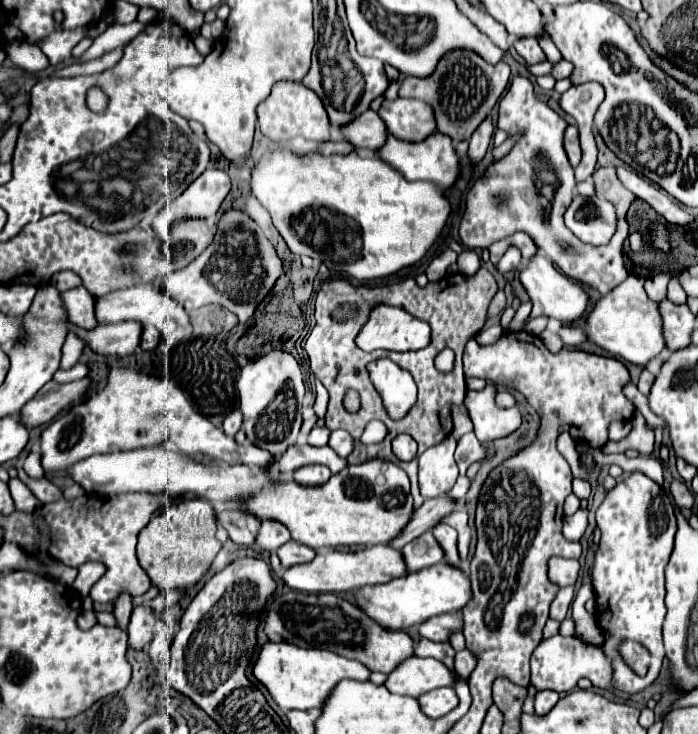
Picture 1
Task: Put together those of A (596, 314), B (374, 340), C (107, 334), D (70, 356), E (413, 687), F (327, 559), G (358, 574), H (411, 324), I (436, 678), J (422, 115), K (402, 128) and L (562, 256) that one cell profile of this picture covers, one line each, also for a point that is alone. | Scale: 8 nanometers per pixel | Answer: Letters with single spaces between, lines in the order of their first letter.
A
B H
C
D
E I
F G
J K
L

